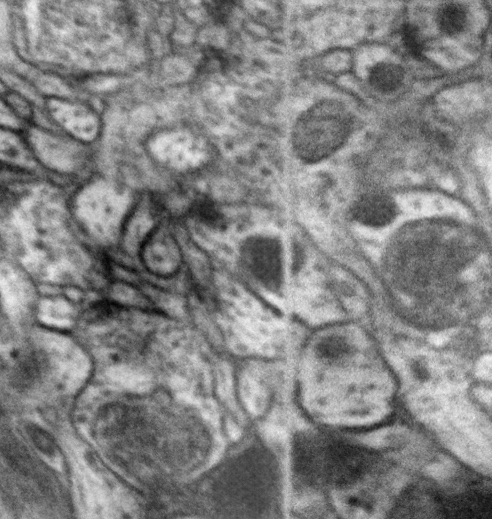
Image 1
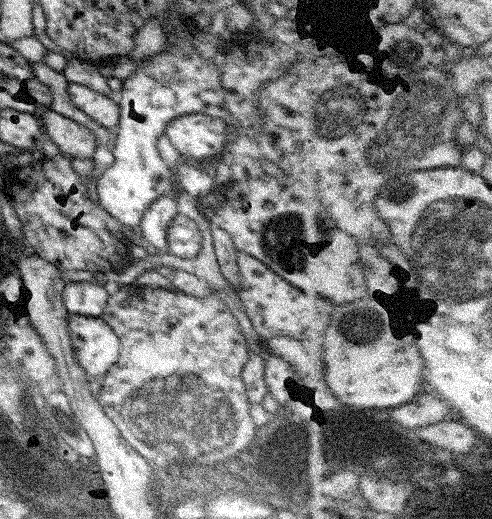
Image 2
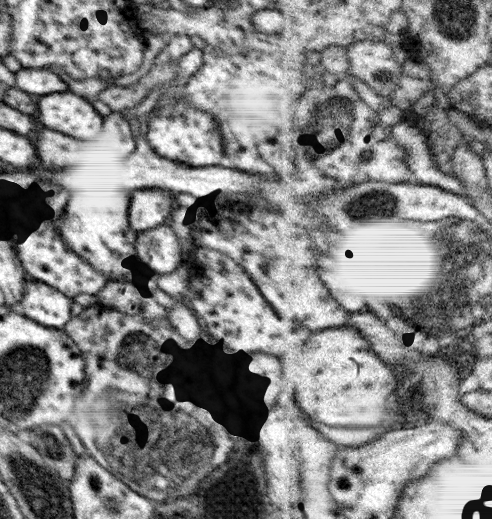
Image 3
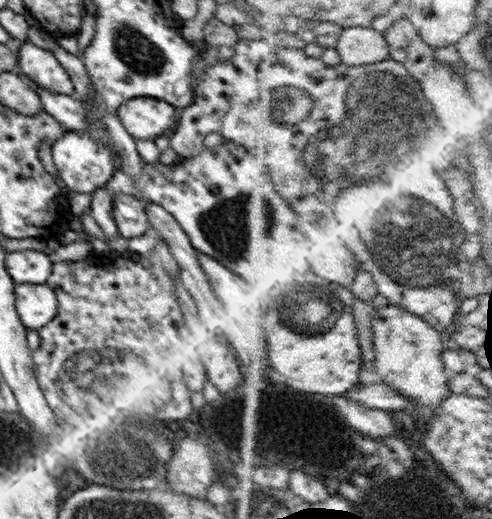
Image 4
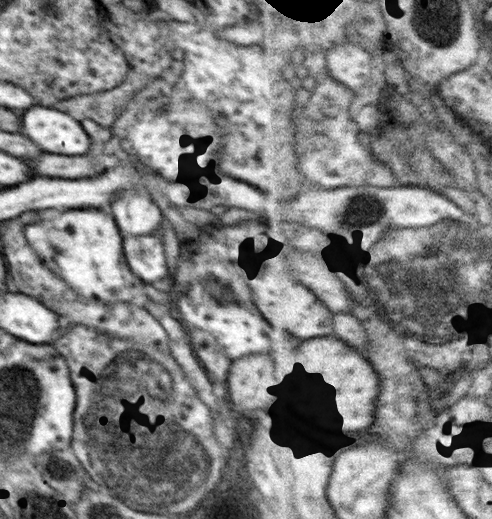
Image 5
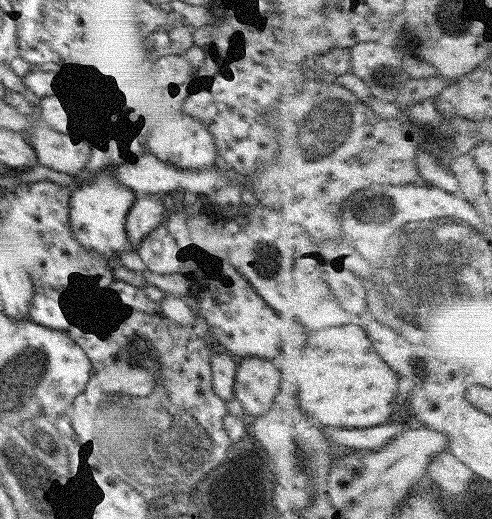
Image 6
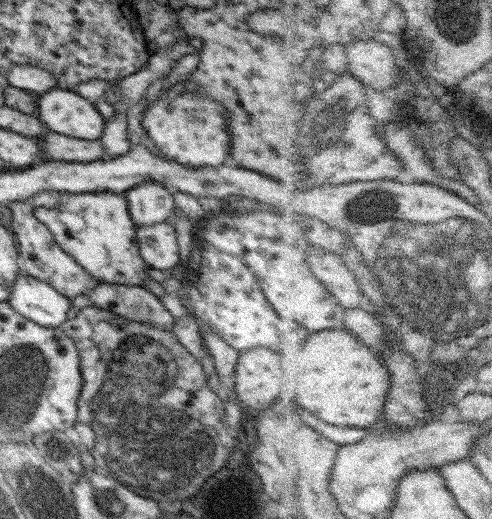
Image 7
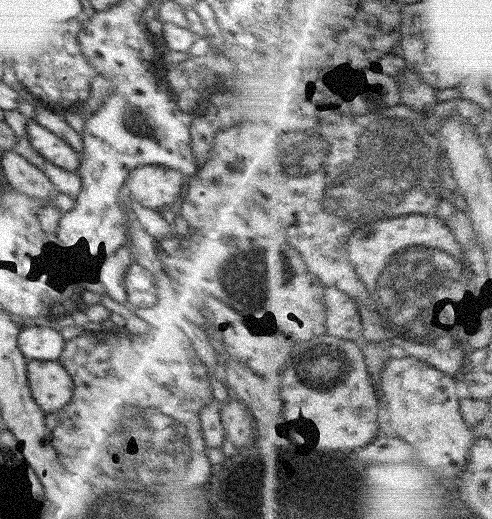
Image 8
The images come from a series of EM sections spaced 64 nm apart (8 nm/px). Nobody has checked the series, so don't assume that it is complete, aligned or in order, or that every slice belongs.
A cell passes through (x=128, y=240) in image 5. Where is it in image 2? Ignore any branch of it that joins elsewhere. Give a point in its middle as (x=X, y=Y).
(x=184, y=236)

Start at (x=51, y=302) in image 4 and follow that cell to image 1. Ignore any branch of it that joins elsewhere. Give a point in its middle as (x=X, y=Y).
(x=13, y=376)

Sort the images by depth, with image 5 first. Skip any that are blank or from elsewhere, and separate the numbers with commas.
5, 7, 3, 6, 1, 2, 8, 4

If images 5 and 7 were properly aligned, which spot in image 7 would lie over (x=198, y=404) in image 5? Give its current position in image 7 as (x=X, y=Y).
(x=204, y=392)

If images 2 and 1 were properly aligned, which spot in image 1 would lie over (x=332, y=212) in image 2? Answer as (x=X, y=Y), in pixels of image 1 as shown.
(x=309, y=233)

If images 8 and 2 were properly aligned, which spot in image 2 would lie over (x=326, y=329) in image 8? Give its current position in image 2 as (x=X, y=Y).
(x=366, y=288)

